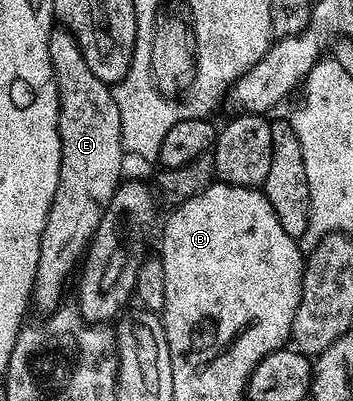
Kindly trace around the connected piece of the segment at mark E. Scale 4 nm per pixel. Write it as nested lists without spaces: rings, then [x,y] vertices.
[[[58,25],[53,28],[48,37],[48,57],[54,66],[54,80],[58,86],[58,132],[60,133],[60,181],[56,185],[56,193],[52,197],[52,205],[48,209],[48,217],[44,221],[44,233],[40,237],[40,261],[36,265],[36,277],[34,278],[34,294],[32,296],[33,306],[39,307],[39,312],[49,313],[63,302],[62,294],[66,291],[66,282],[70,279],[70,274],[75,274],[76,268],[79,266],[80,260],[83,258],[84,252],[94,235],[97,226],[100,225],[100,219],[104,217],[105,210],[108,209],[109,202],[112,201],[114,191],[117,190],[122,175],[122,155],[124,156],[124,148],[122,146],[122,130],[120,129],[120,109],[114,100],[114,93],[111,84],[100,81],[100,77],[96,77],[96,73],[92,73],[92,68],[88,65],[88,61],[84,61],[84,53],[80,49],[80,45],[76,41],[76,37],[67,28]]]

